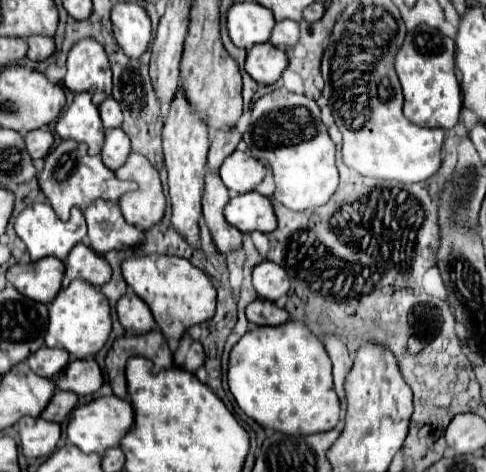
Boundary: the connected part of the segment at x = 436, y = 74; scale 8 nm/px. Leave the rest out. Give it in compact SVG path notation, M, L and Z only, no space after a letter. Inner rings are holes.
M420 24L414 32L406 34L406 40L396 54L396 72L404 90L404 116L412 124L428 126L428 128L452 128L458 122L460 108L462 108L462 92L454 72L454 40L452 38L444 36L440 30L428 24Z

